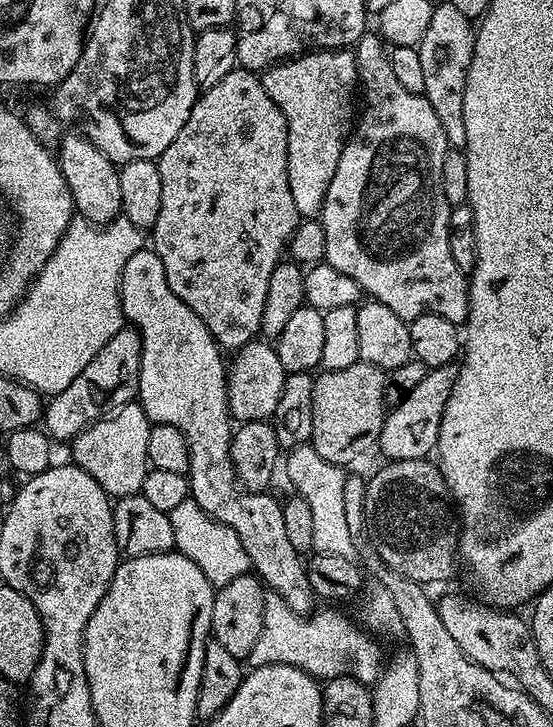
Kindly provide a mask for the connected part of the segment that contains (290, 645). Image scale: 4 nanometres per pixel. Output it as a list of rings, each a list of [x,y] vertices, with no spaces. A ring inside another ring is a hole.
[[[265,595],[264,629],[258,642],[254,642],[254,650],[250,650],[246,657],[247,663],[252,668],[267,664],[292,664],[321,682],[339,676],[352,676],[363,682],[375,681],[382,668],[380,648],[374,641],[368,640],[372,639],[369,633],[353,617],[352,621],[332,608],[320,611],[313,611],[309,617],[299,616],[286,606],[281,596]]]

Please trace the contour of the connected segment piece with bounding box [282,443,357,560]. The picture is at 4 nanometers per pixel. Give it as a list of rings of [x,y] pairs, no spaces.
[[[311,443],[299,444],[291,449],[283,461],[282,468],[283,471],[284,468],[288,471],[288,476],[296,487],[293,488],[295,495],[301,496],[310,505],[310,515],[314,521],[313,549],[316,552],[338,554],[338,558],[356,560],[356,547],[350,538],[350,526],[346,523],[345,469],[341,465],[326,462],[326,458],[320,457],[318,450],[314,450]]]

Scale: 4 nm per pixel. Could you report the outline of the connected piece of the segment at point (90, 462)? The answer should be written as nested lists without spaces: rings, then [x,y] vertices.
[[[139,403],[126,404],[89,428],[82,429],[70,441],[71,463],[86,470],[86,474],[90,474],[110,498],[137,495],[150,470],[146,446],[150,443],[151,429],[152,424]]]

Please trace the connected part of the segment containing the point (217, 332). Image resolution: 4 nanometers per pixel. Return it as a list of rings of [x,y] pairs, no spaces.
[[[237,66],[232,69],[230,74],[226,74],[226,78],[222,78],[222,82],[218,82],[218,86],[210,86],[197,95],[196,104],[190,110],[190,118],[186,118],[186,126],[182,126],[178,138],[174,138],[174,142],[170,142],[170,146],[166,146],[158,163],[162,178],[162,210],[158,214],[158,222],[150,230],[150,244],[158,254],[158,258],[162,258],[166,282],[170,286],[170,290],[174,290],[174,294],[178,298],[182,298],[182,302],[186,302],[186,306],[190,306],[190,310],[194,310],[194,314],[198,314],[198,318],[202,318],[202,322],[206,322],[210,334],[216,339],[221,349],[240,348],[261,335],[262,306],[266,306],[266,289],[270,286],[270,274],[274,274],[274,270],[281,264],[289,240],[302,220],[294,206],[294,197],[291,196],[288,185],[286,118],[282,114],[282,110],[278,110],[278,106],[274,106],[274,98],[270,98],[270,94],[266,94],[263,79],[257,73],[248,72],[245,68]]]

